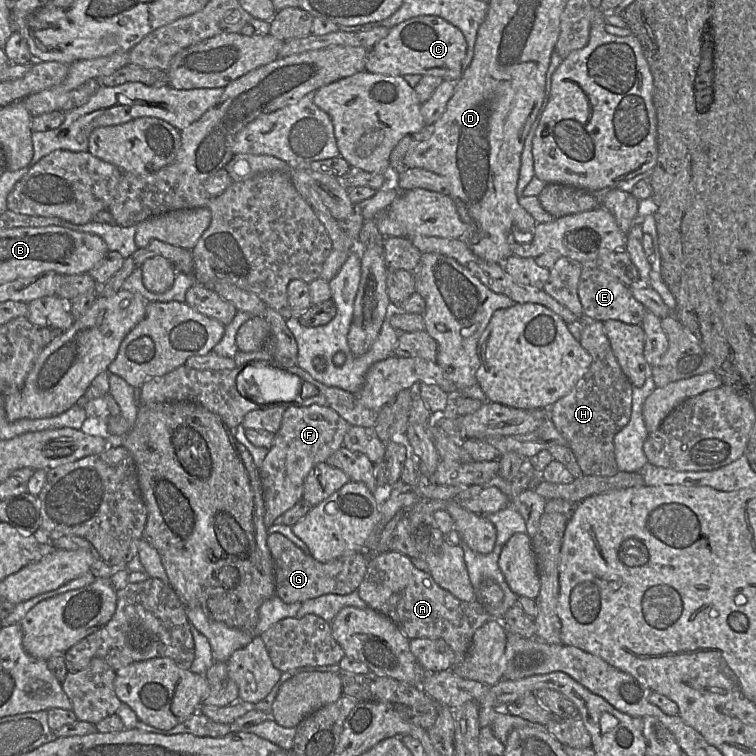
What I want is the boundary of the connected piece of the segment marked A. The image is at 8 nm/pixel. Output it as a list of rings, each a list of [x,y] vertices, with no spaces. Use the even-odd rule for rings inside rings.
[[[391,550],[369,558],[357,592],[367,607],[387,616],[408,639],[444,640],[455,654],[455,666],[464,660],[475,631],[492,619],[476,600],[464,602],[455,598],[438,586],[429,573],[417,569],[411,558]]]

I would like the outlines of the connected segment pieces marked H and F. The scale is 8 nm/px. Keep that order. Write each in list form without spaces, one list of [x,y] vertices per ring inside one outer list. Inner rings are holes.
[[[579,319],[582,324],[580,345],[592,358],[591,366],[573,390],[559,399],[549,410],[549,418],[566,439],[583,475],[609,477],[618,472],[614,437],[630,421],[633,385],[621,370],[603,323]]]
[[[318,404],[307,407],[290,406],[285,409],[281,426],[277,433],[275,433],[274,443],[260,467],[265,502],[264,524],[267,530],[275,524],[274,522],[277,517],[283,515],[302,499],[304,482],[307,475],[314,466],[326,462],[334,452],[343,446],[343,439],[349,427],[350,424],[334,410]]]

